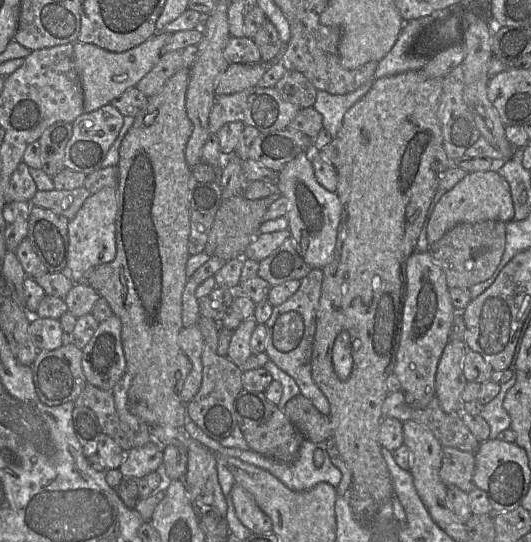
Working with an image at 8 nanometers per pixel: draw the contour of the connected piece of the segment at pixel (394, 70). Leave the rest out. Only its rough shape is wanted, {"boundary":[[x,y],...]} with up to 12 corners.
{"boundary":[[434,17],[404,22],[375,78],[420,71],[425,59],[406,52],[416,31]]}

